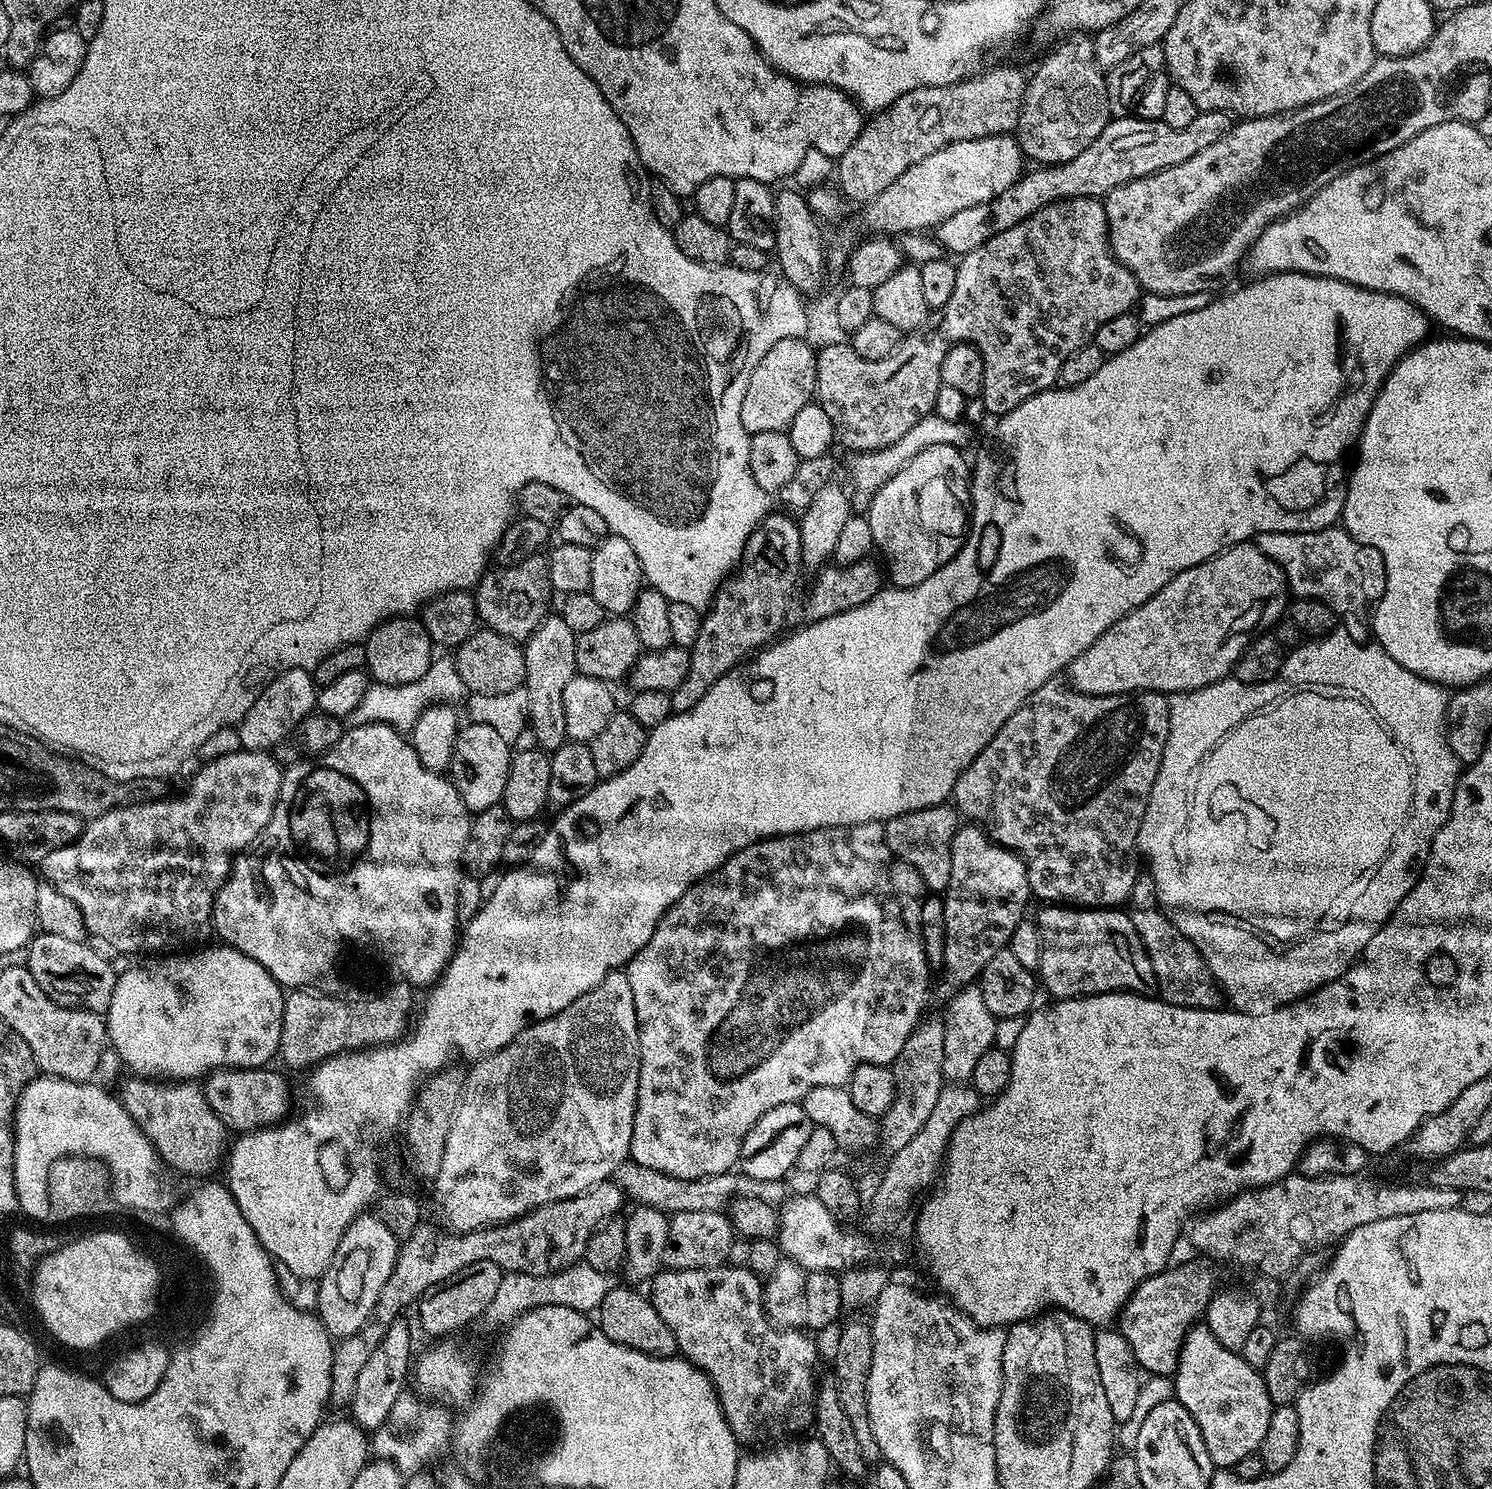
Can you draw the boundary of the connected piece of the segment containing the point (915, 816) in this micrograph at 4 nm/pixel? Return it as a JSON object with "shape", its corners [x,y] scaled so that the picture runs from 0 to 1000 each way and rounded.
{"shape":[[[635,539],[627,540],[593,551],[592,554],[594,568],[597,568],[599,575],[615,584],[623,600],[632,600],[637,595],[637,574],[639,560],[645,555],[645,549],[640,542]]]}

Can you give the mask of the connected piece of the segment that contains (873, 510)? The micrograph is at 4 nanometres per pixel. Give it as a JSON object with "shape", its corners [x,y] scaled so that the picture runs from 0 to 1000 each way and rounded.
{"shape":[[[623,300],[581,336],[584,365],[586,370],[592,373],[595,389],[596,387],[600,394],[609,395],[621,391],[646,365],[649,359],[647,342],[650,338],[650,317],[646,315],[646,305],[639,300]]]}

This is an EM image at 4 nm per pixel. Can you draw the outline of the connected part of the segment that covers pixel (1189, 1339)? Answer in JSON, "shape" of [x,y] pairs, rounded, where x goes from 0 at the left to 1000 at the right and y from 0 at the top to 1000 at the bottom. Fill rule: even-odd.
{"shape":[[[806,888],[798,891],[794,897],[791,914],[787,922],[787,938],[798,947],[816,987],[828,987],[832,979],[844,976],[854,945],[847,925],[838,919],[830,908],[822,907]]]}

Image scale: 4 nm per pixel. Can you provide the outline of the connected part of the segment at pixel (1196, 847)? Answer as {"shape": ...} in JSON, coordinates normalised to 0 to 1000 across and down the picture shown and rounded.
{"shape":[[[893,423],[889,427],[884,428],[877,428],[869,433],[861,441],[861,447],[858,449],[858,453],[855,454],[851,458],[845,459],[834,459],[828,455],[821,455],[814,458],[808,462],[804,462],[800,465],[786,465],[783,467],[783,473],[784,474],[784,493],[782,496],[782,504],[779,506],[779,512],[776,514],[776,522],[773,522],[772,533],[768,541],[768,547],[765,549],[764,559],[761,563],[763,572],[765,576],[769,577],[769,588],[772,589],[775,596],[775,604],[778,610],[790,622],[790,625],[796,631],[800,633],[800,635],[806,641],[808,649],[820,668],[822,670],[826,678],[830,680],[834,680],[838,682],[845,682],[855,677],[861,677],[863,674],[866,674],[869,672],[873,672],[877,666],[882,666],[886,662],[892,661],[896,658],[903,650],[906,649],[912,642],[914,641],[914,636],[924,627],[924,625],[934,614],[934,611],[938,610],[940,603],[945,600],[945,598],[952,591],[952,587],[954,584],[954,580],[957,578],[958,568],[966,557],[966,555],[971,551],[971,547],[975,539],[975,531],[976,526],[979,524],[980,514],[977,510],[976,507],[972,504],[971,500],[971,493],[969,487],[971,486],[971,468],[967,459],[962,459],[950,453],[945,453],[942,447],[937,447],[932,439],[922,431],[914,432],[908,428],[900,423]]]}

